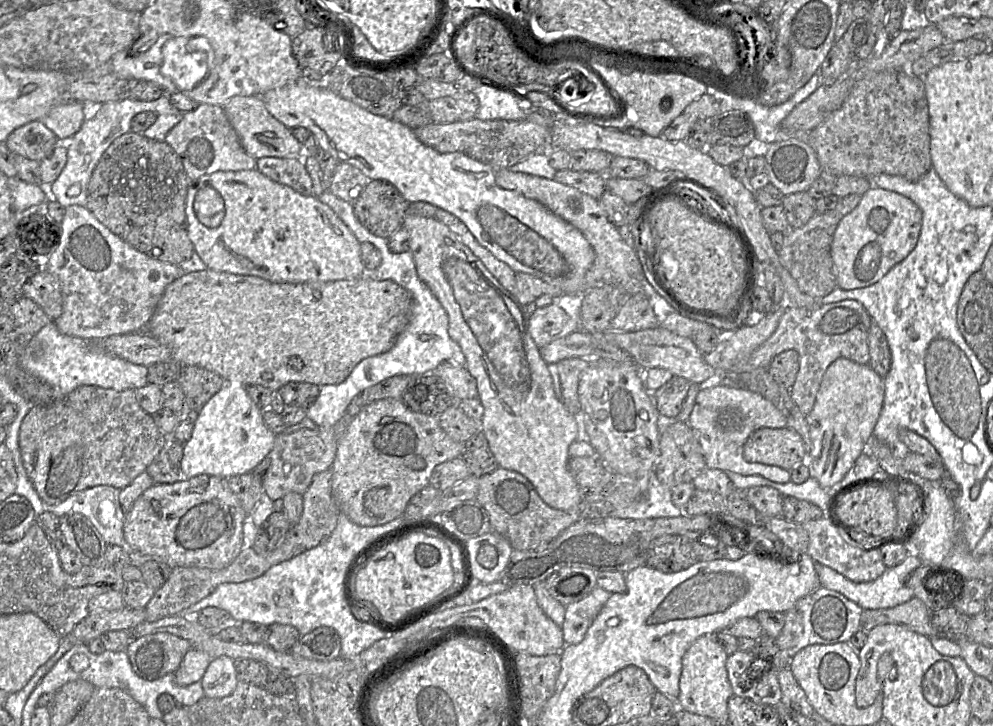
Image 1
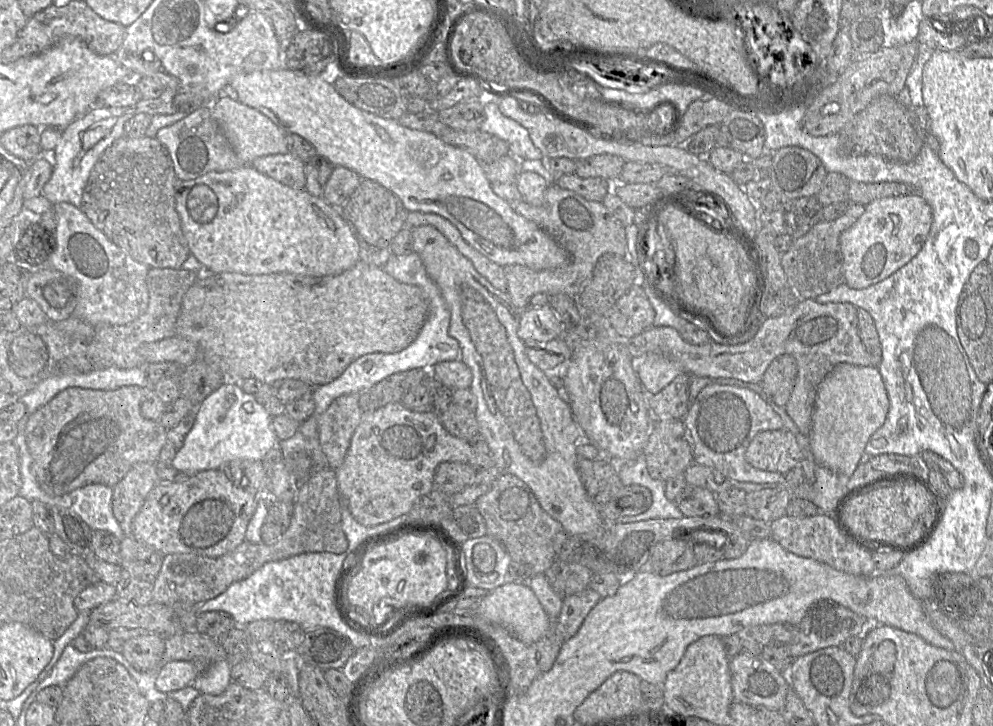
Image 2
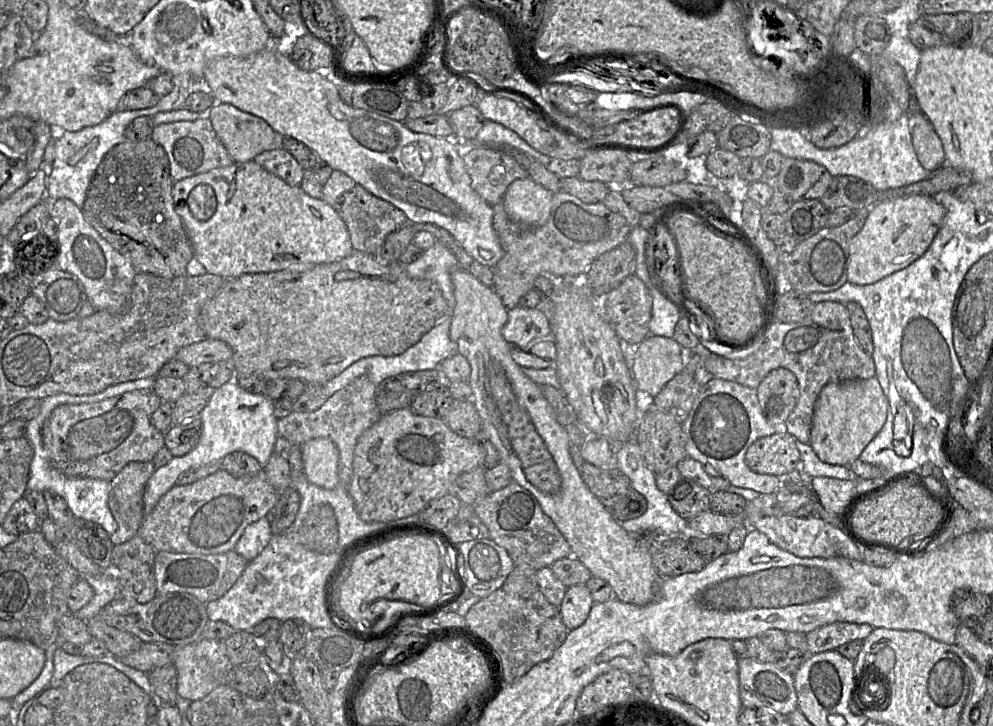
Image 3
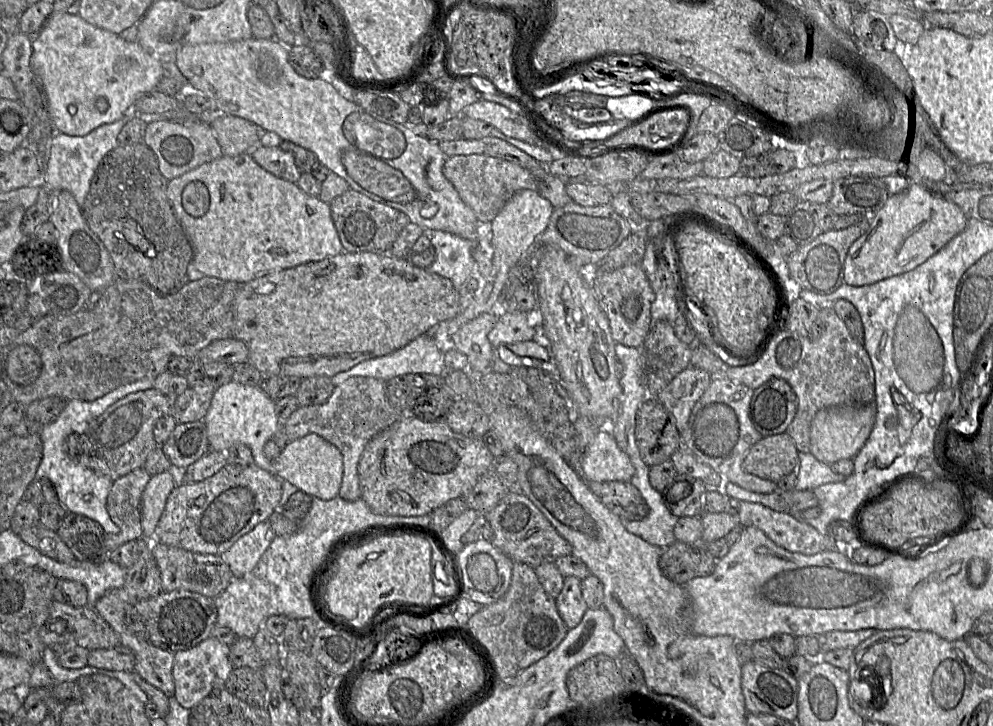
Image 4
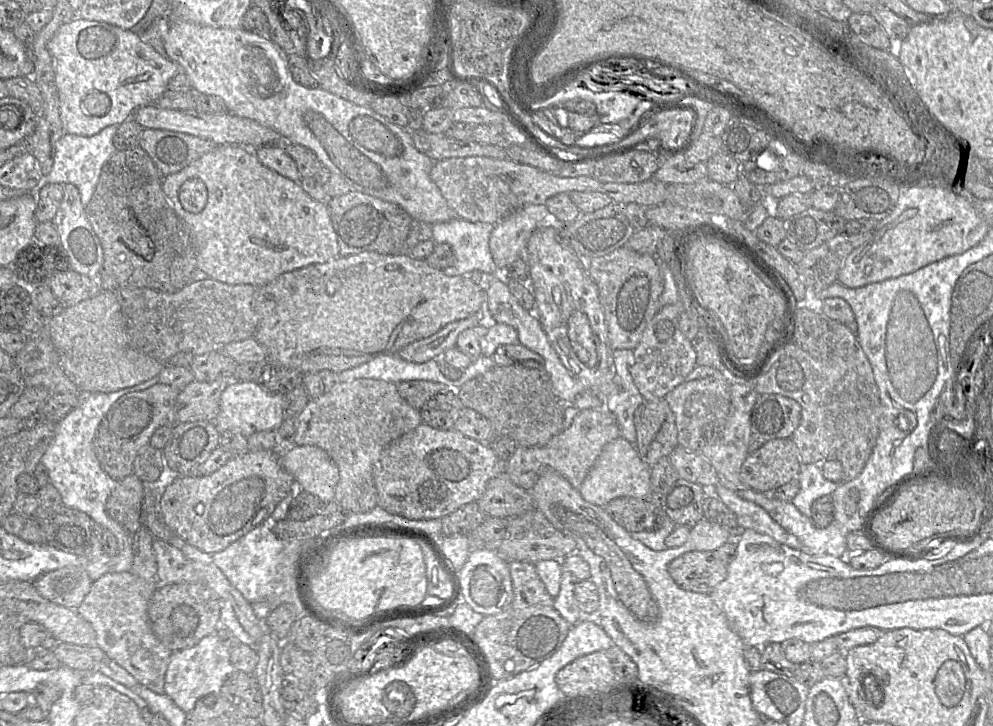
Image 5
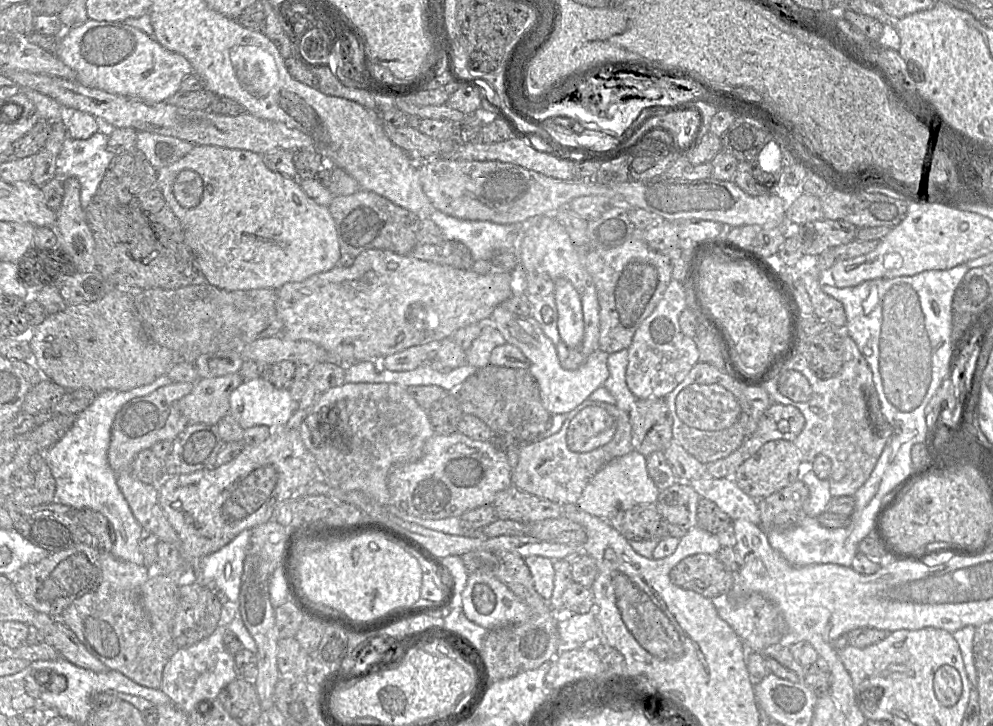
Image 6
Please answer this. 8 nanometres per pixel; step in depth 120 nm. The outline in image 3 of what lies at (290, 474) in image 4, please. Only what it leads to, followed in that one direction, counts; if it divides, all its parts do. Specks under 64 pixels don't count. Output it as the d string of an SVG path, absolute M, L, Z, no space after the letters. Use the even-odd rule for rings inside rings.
M315 438L300 445L303 472L307 480L323 489L339 485L339 451L328 438Z

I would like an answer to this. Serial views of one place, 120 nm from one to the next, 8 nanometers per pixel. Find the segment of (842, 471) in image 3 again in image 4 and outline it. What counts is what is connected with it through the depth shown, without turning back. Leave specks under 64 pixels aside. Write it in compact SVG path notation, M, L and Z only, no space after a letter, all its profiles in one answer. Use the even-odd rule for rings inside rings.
M798 452L798 468L794 489L813 490L826 483L842 482L846 477L834 472L829 464L820 462L811 452Z

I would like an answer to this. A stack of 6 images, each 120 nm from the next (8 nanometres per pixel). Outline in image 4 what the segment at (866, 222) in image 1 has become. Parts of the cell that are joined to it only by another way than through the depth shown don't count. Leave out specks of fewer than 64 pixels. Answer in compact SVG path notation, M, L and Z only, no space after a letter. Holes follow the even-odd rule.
M914 184L890 195L884 206L870 216L868 230L850 246L844 262L844 283L857 287L866 286L909 272L942 249L965 229L966 224L967 217L958 205L932 195L921 184Z

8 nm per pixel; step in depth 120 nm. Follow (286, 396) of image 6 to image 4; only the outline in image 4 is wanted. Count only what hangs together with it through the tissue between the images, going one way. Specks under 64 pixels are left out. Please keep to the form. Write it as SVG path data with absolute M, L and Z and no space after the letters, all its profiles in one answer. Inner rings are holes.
M233 380L221 385L214 391L203 421L210 450L225 452L234 444L245 444L252 451L254 463L271 473L271 465L263 453L263 447L281 425L275 413L275 401L259 386L244 385Z

